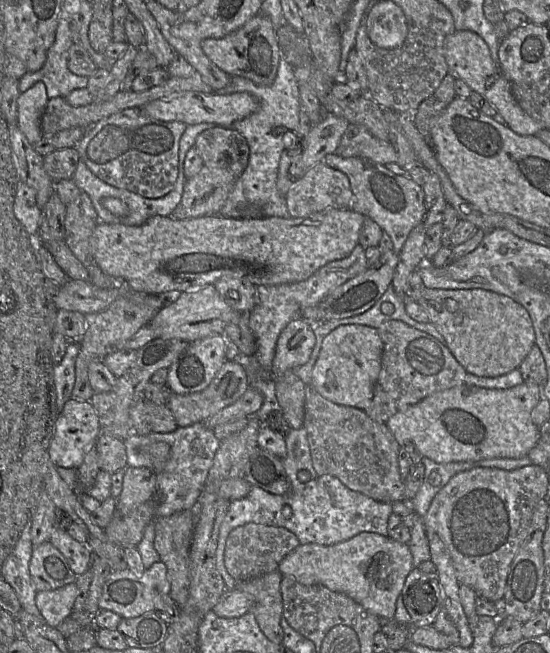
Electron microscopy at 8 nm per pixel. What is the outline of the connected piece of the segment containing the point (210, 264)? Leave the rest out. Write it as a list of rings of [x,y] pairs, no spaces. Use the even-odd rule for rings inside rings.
[[[350,208],[326,209],[301,218],[229,218],[207,215],[184,220],[155,215],[139,226],[99,222],[91,237],[94,264],[132,290],[147,294],[188,291],[215,284],[221,277],[246,278],[254,285],[279,285],[309,278],[330,261],[350,255],[359,243],[365,216]]]

